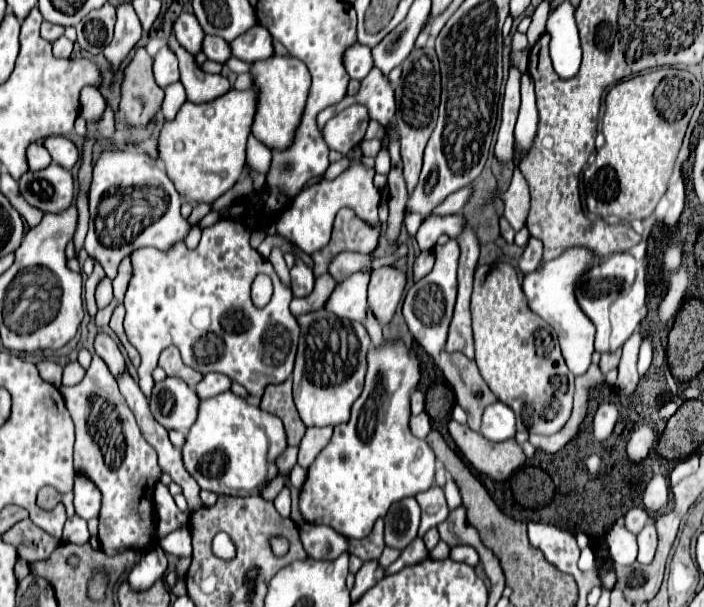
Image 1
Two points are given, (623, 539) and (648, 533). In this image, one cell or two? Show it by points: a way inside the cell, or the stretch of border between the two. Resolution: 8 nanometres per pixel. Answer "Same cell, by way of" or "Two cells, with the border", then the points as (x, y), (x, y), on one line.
Two cells, with the border (636, 534), (638, 544), (636, 564)

